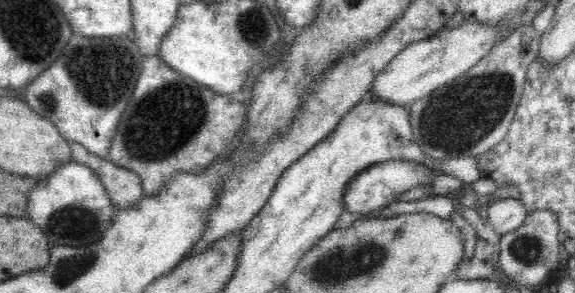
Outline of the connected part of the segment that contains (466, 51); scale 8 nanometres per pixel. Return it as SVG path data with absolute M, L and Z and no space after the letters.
M462 23L452 30L443 30L438 35L418 40L403 48L385 64L385 68L381 68L381 72L377 72L363 98L367 101L381 100L397 106L409 106L475 66L500 40L499 36L501 33L497 27L483 23Z

